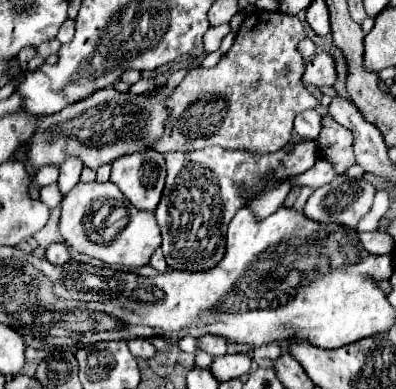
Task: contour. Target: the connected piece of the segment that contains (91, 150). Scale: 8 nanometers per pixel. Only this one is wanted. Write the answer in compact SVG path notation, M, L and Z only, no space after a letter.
M196 58L190 66L180 68L168 76L164 86L158 92L148 92L140 96L130 96L126 92L118 92L114 88L104 88L80 100L76 104L66 106L58 114L44 116L38 122L38 130L28 144L28 164L42 168L46 164L62 164L68 156L78 156L84 160L84 166L98 170L102 164L110 164L120 156L142 152L146 142L154 142L164 132L166 122L166 98L180 84L180 80L188 74L190 68L198 68L202 58Z

